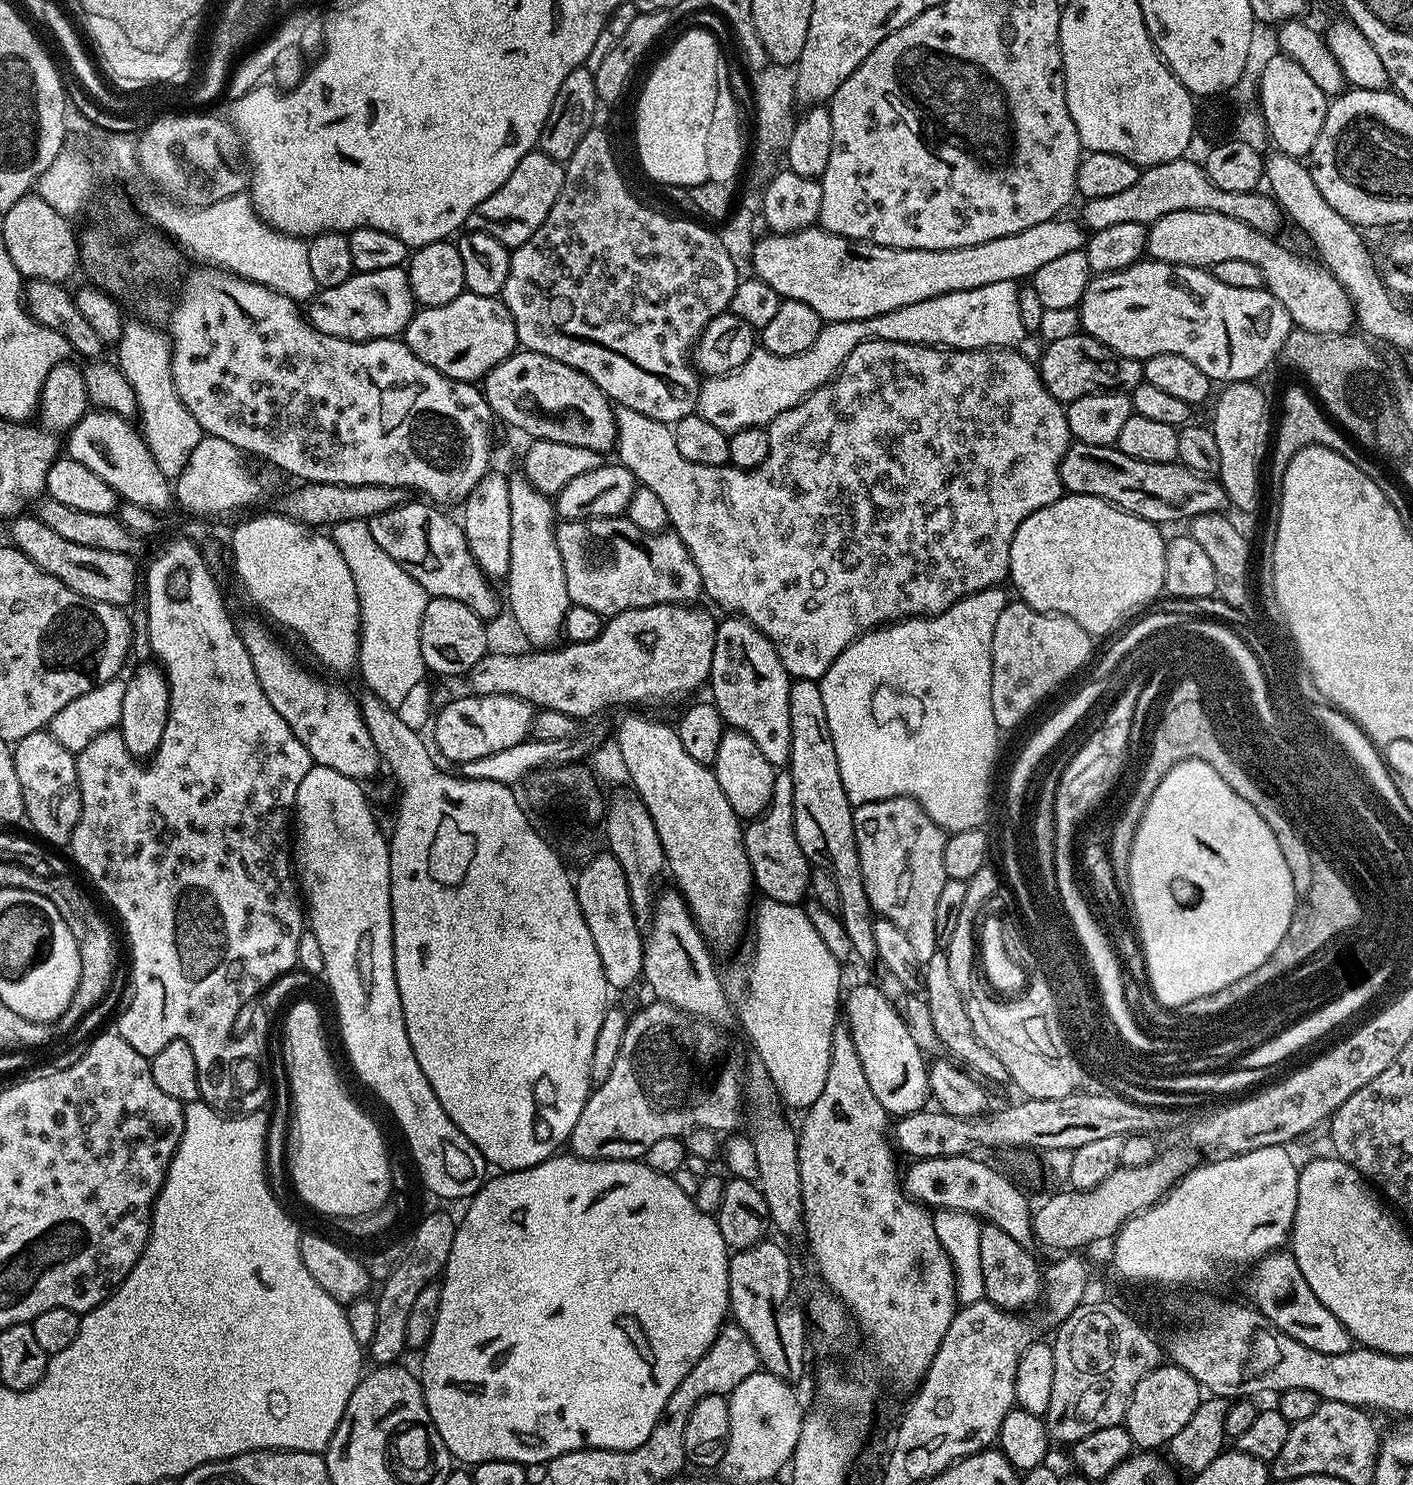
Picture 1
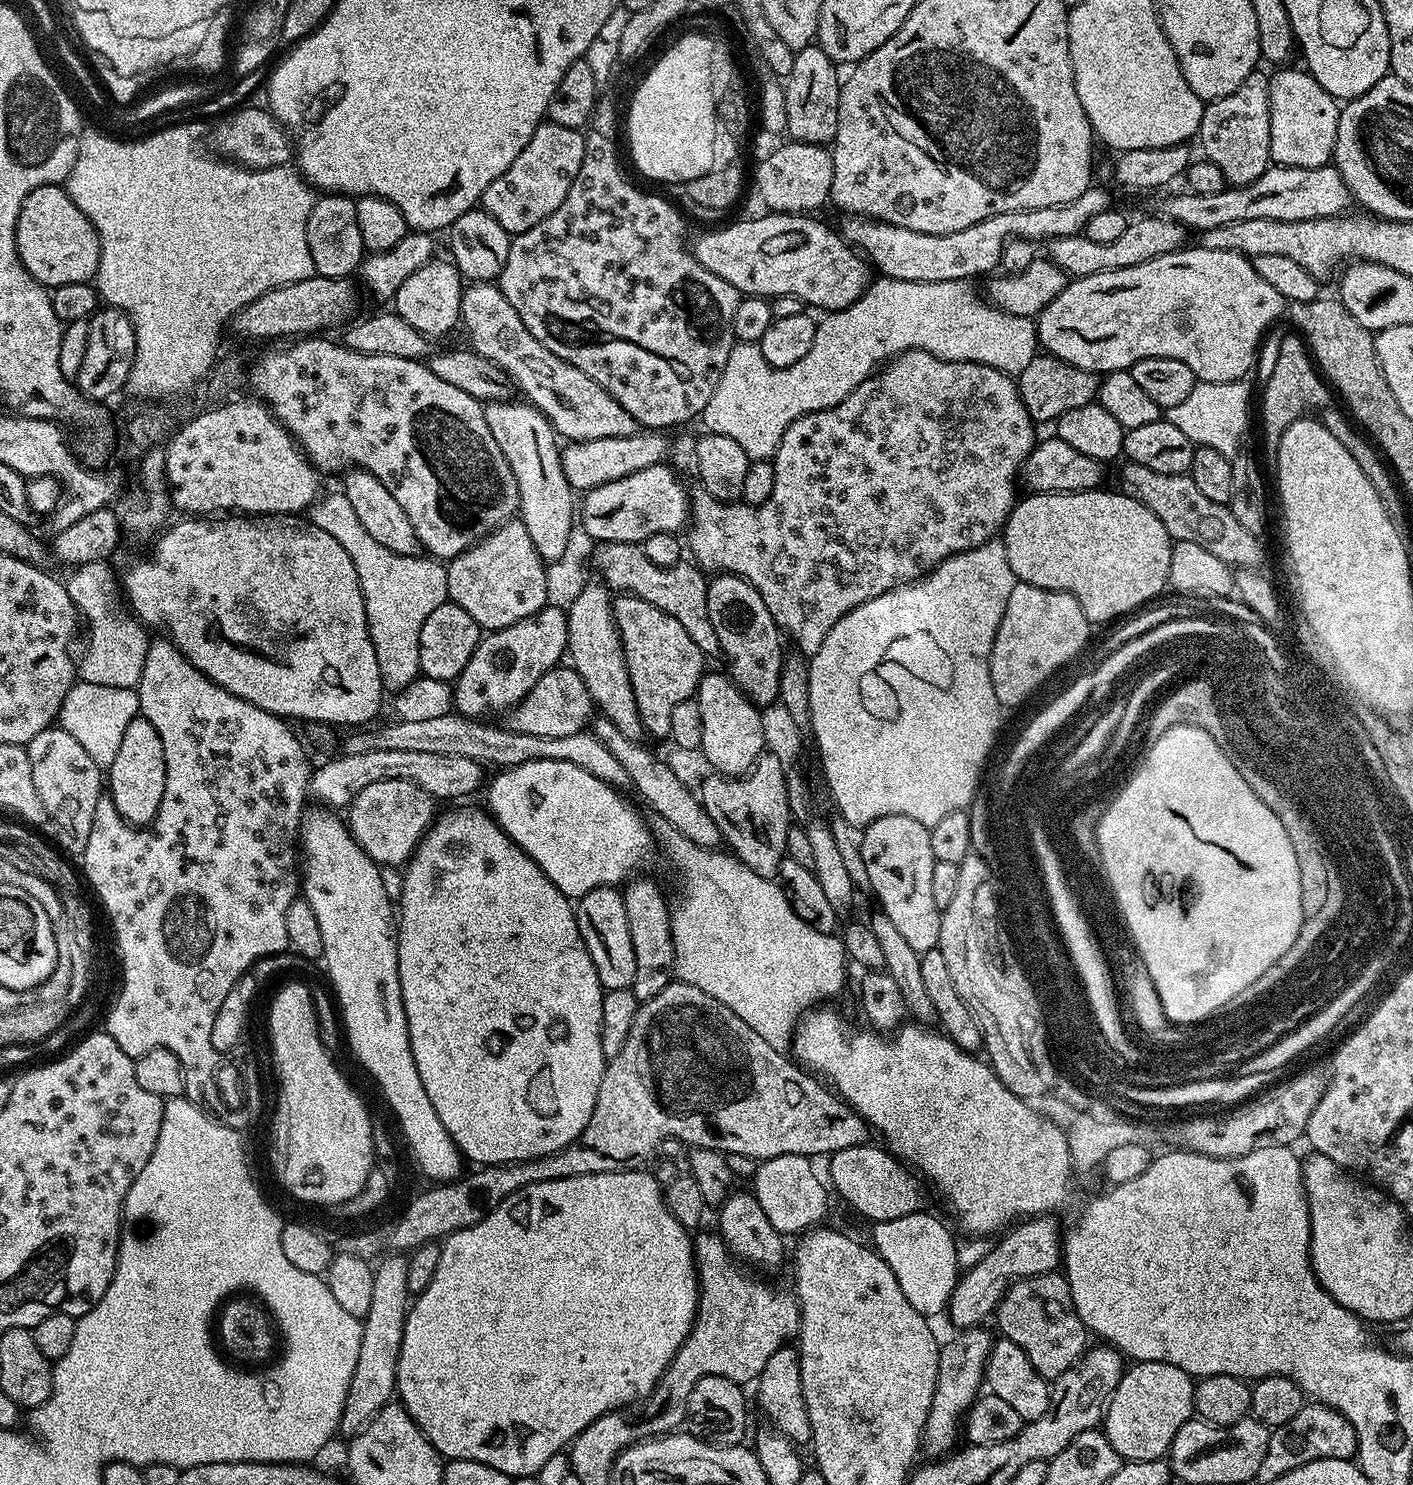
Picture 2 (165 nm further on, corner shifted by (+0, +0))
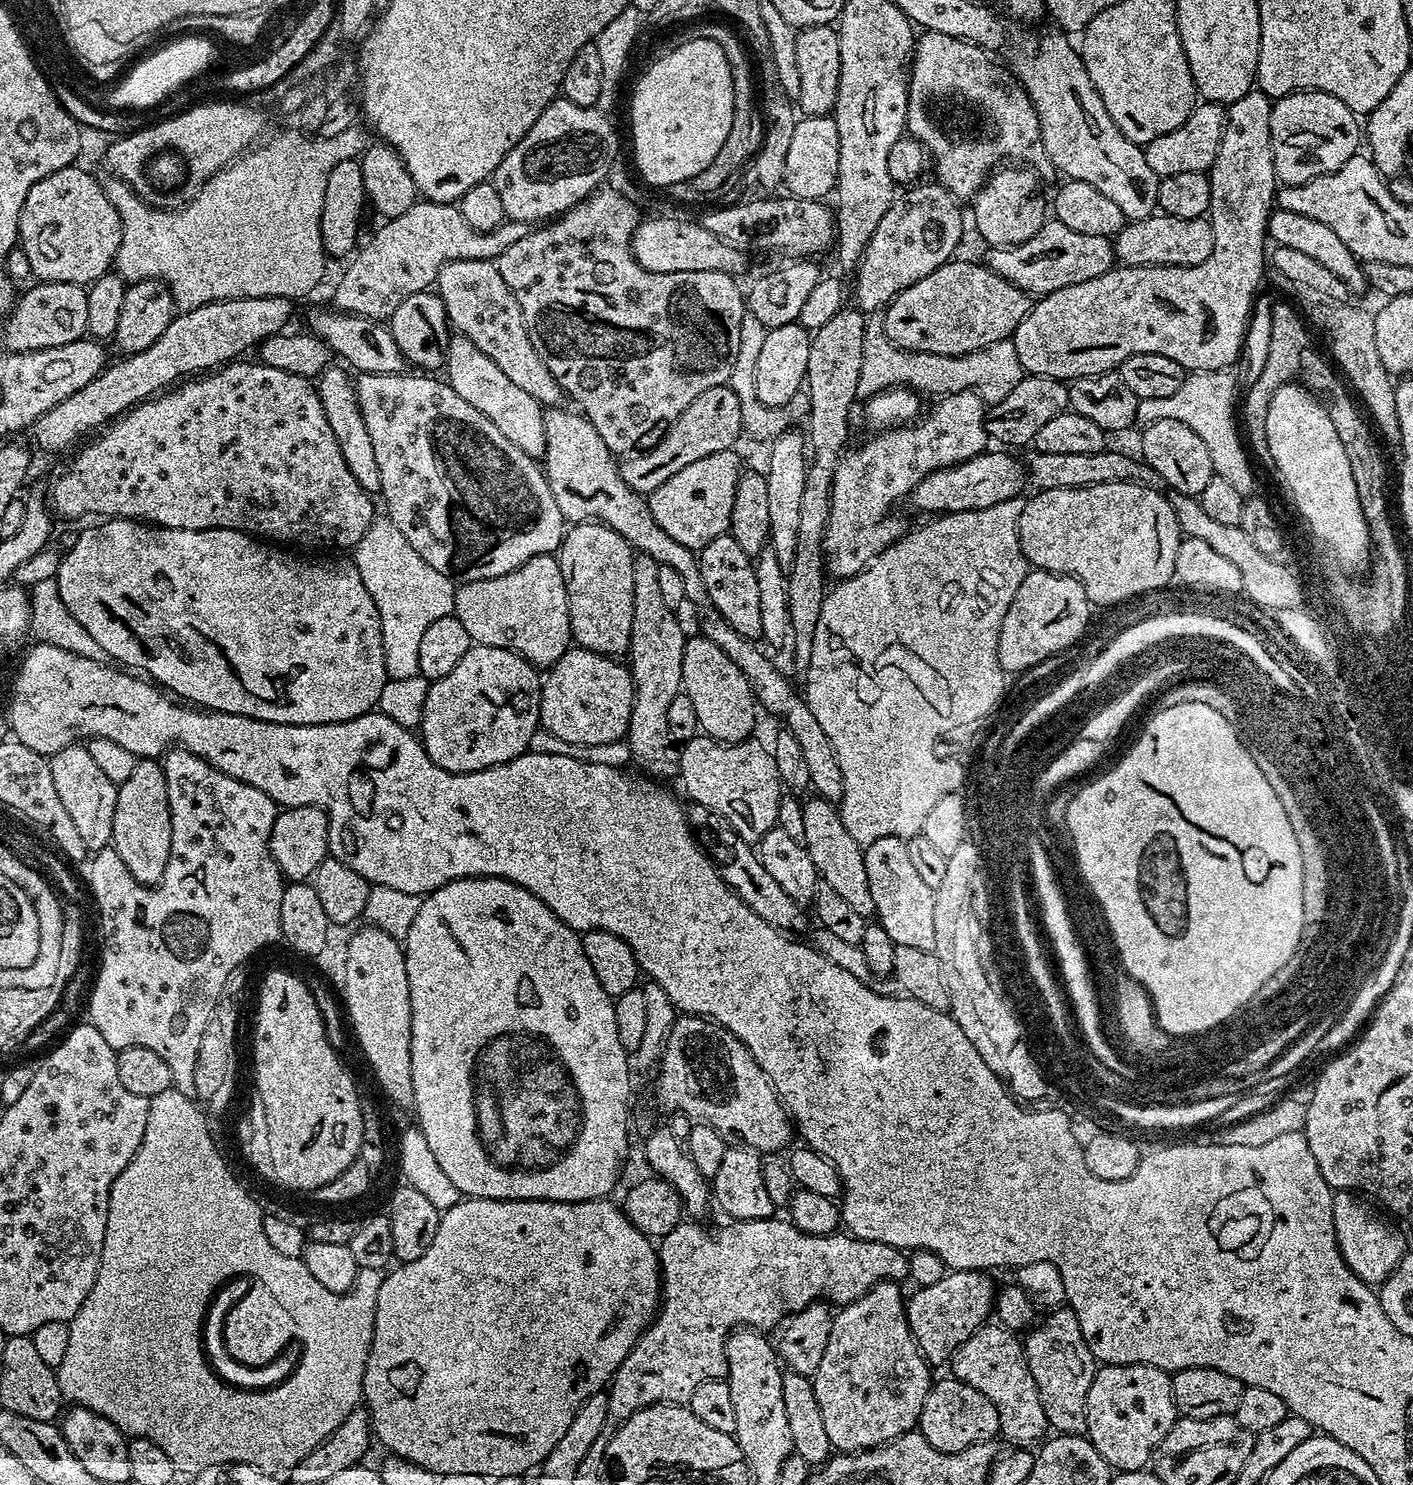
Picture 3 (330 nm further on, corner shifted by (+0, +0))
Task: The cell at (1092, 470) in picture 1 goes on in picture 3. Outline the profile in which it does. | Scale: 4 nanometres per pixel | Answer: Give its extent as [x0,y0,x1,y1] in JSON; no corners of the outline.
[910,450,1026,514]

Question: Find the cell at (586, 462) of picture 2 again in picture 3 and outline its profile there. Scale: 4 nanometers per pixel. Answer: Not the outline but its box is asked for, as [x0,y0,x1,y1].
[618,384,742,494]

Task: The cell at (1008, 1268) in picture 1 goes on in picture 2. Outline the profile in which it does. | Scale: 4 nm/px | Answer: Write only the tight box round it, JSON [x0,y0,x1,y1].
[995,1271,1086,1382]

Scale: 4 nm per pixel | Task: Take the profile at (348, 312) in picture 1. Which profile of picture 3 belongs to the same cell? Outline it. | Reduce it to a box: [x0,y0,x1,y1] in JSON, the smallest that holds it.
[30,296,292,452]

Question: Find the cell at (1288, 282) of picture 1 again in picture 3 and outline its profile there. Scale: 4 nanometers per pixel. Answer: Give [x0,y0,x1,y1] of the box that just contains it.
[986,218,1117,298]

